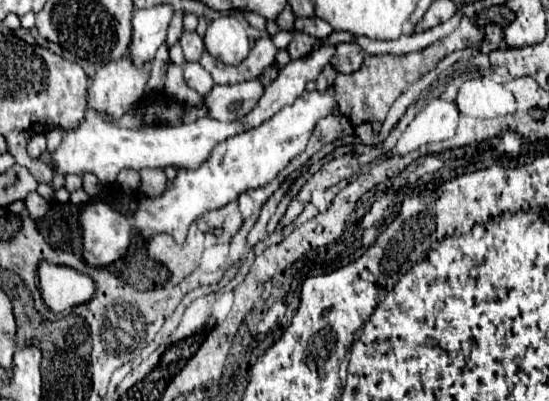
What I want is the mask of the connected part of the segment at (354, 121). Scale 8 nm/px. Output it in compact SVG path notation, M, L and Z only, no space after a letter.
M423 49L419 53L419 61L417 61L417 53L409 53L403 57L395 57L395 55L367 55L361 69L351 73L351 75L337 75L335 79L335 101L339 103L341 113L351 121L351 125L361 125L361 123L371 123L373 125L373 133L377 135L381 129L381 123L389 111L389 107L395 103L395 99L407 91L409 85L413 85L419 77L423 77L425 73L429 73L435 65L435 59L439 55L433 57L435 49Z

